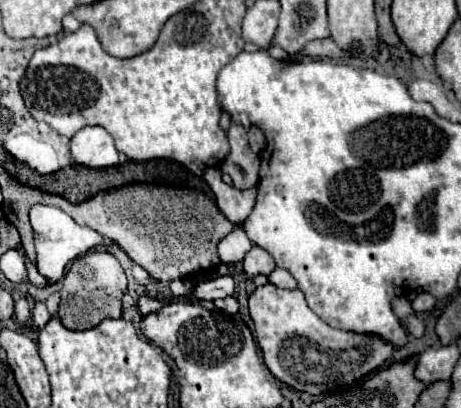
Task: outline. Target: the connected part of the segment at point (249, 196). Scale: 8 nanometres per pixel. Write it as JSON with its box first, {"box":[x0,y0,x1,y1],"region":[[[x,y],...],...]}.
{"box":[205,167,257,223],"region":[[[209,167],[205,169],[205,181],[209,183],[211,191],[217,197],[217,205],[223,211],[223,215],[231,221],[231,223],[243,223],[249,213],[255,207],[255,197],[257,197],[257,187],[251,189],[235,189],[229,187],[221,181],[221,171],[219,167]]]}

